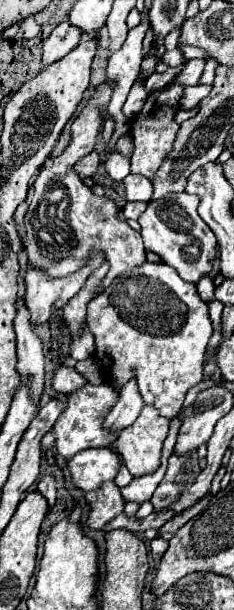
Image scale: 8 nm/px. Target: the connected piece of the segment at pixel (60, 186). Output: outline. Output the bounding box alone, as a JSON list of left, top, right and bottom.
[26,81,146,289]

